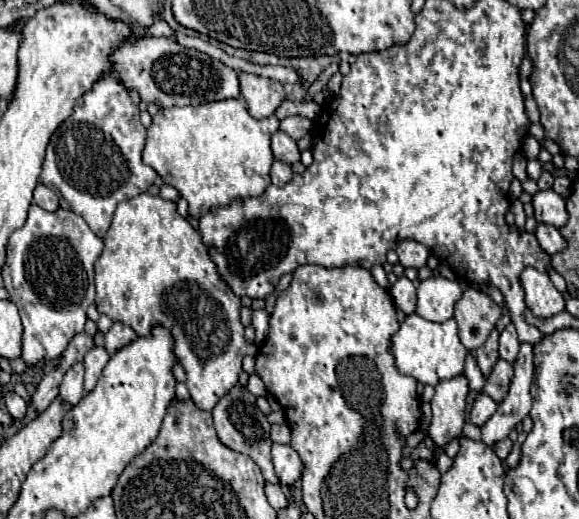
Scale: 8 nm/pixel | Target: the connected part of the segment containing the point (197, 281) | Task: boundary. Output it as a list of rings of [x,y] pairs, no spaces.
[[[141,193],[117,205],[103,243],[105,247],[95,263],[95,303],[99,313],[105,313],[111,321],[131,325],[139,337],[151,335],[151,329],[157,325],[165,327],[175,341],[173,353],[187,373],[185,383],[191,399],[199,409],[211,411],[217,399],[221,399],[221,395],[225,395],[225,391],[237,383],[243,357],[255,355],[257,345],[245,339],[245,329],[239,315],[241,297],[233,295],[233,291],[221,283],[221,275],[217,275],[217,267],[213,267],[213,259],[209,259],[209,249],[205,243],[201,243],[199,231],[177,213],[177,205],[173,201],[165,201],[159,195]]]

